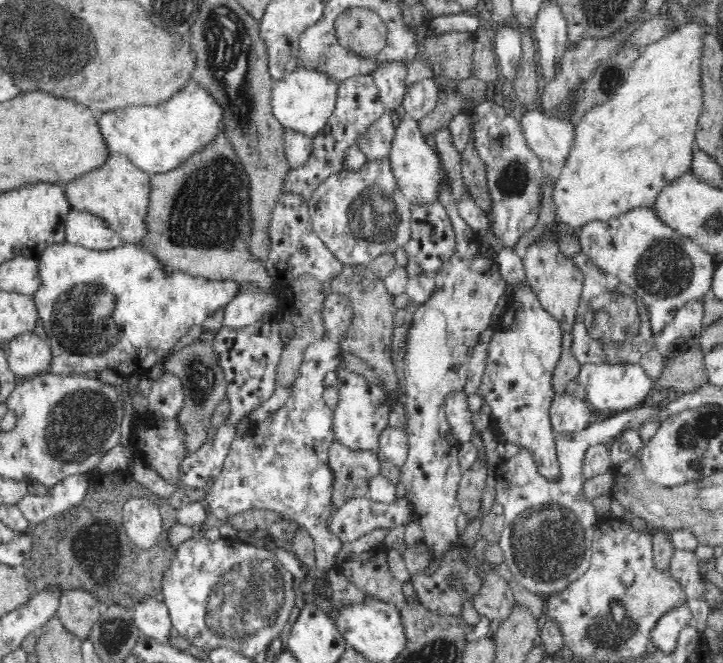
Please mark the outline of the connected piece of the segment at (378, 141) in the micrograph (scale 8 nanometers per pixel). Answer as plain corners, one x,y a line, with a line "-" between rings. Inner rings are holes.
384,114
372,126
370,135
361,143
360,150
368,154
369,160
376,158
390,158
394,142
396,141
398,127
391,116

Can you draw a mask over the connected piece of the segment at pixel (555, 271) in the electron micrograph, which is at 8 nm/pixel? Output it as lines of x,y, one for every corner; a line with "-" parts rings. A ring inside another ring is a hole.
547,230
526,248
522,264
528,282
536,292
538,300
544,305
544,309
558,319
564,330
572,332
585,284
584,273
576,265
575,258
564,256
559,242
551,231

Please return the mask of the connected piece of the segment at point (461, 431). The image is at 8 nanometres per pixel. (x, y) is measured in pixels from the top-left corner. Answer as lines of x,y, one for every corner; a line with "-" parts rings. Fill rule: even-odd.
458,390
448,392
442,403
454,439
460,444
469,441
474,431
471,422
472,412
468,410
466,394

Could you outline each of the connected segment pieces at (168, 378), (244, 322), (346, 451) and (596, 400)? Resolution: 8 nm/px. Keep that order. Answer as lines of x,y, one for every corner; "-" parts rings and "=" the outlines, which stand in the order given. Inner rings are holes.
165,372
152,383
152,390
148,394
148,412
175,418
175,414
182,408
183,400
182,381
177,376
=
258,287
240,288
234,300
224,307
222,324
243,329
254,324
264,313
277,312
279,300
=
334,438
329,448
334,471
334,506
367,494
367,480
380,473
380,456
374,449
355,449
=
584,364
577,382
586,389
585,401
596,411
606,415
610,412
635,409
650,400
655,379
650,378
639,365

